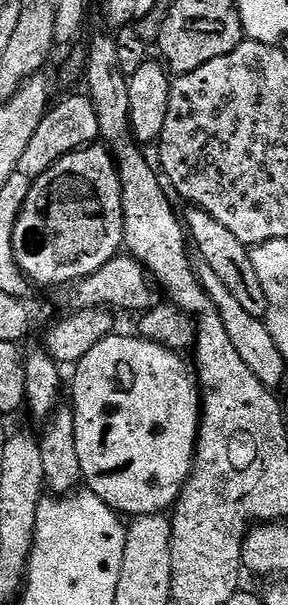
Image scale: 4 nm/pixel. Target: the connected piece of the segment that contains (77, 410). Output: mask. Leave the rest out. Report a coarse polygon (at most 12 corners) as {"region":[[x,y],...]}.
{"region":[[106,336],[73,368],[83,484],[174,509],[201,389],[180,353]]}

